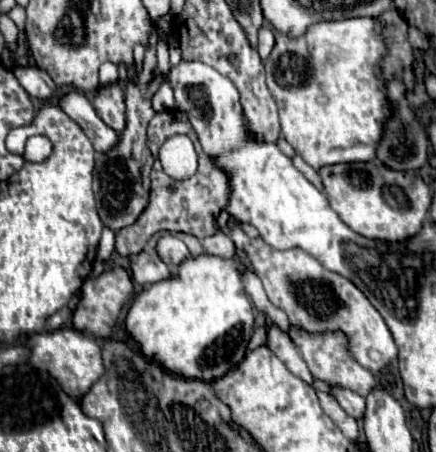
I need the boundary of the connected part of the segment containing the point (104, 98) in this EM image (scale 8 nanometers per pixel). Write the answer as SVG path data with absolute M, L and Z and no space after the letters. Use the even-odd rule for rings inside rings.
M114 81L114 83L108 83L108 85L102 85L94 99L92 99L92 105L98 113L98 117L110 125L114 131L122 131L124 129L124 91L122 87Z

